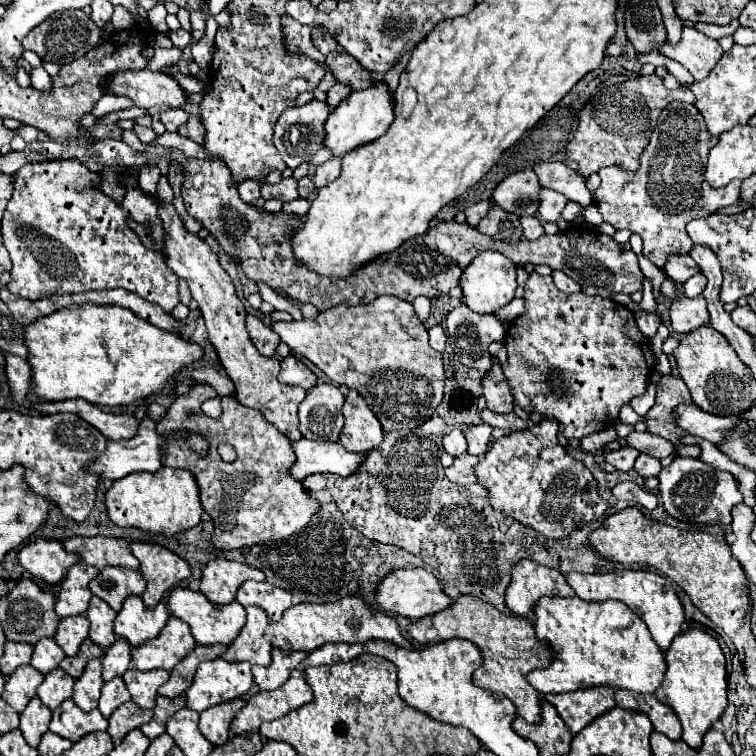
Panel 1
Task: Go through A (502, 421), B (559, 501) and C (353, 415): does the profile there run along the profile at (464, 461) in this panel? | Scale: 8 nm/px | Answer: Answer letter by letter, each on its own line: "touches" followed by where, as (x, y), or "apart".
A: apart
B: touches (474, 471)
C: apart

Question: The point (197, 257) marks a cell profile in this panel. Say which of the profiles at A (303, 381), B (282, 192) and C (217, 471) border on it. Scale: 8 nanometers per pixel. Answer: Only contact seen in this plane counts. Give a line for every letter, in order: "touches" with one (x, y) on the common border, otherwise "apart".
A: touches (286, 383)
B: apart
C: touches (262, 416)

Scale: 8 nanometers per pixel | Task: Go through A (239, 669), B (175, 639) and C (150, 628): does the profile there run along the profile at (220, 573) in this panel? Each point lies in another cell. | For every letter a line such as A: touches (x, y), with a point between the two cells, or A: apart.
A: apart
B: apart
C: apart

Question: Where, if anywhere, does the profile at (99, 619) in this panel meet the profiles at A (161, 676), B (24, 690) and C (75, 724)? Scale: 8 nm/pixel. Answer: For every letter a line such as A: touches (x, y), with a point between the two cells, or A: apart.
A: apart
B: apart
C: apart

